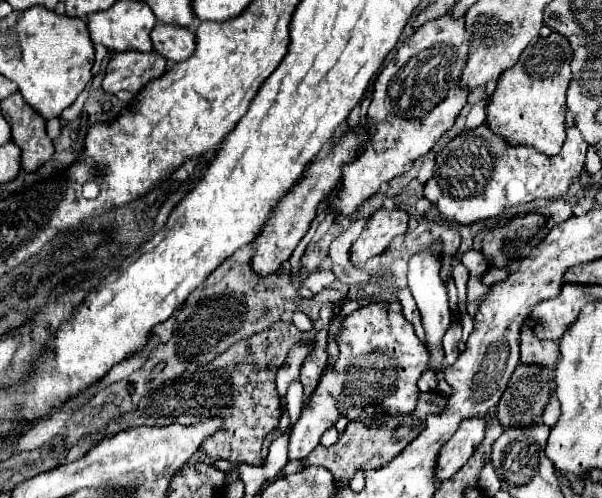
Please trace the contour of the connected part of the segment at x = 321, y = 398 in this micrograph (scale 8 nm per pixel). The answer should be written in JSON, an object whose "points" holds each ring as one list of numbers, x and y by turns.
{"points":[[372,302,368,306,358,308,350,316,342,320,342,330,336,336,338,344,338,358,328,360,324,374,316,386,316,390,310,396,310,402,304,406,300,420,294,424,290,432,290,460,304,460,320,442,322,434,336,426,340,416,346,416,348,420,362,420,362,422,374,422,374,414,380,412,384,420,388,416,400,416,410,414,412,408,416,408,416,400,420,396,418,390,418,378,430,370,430,354,422,342,418,342,414,334,414,326,404,318,402,306,398,302]]}

